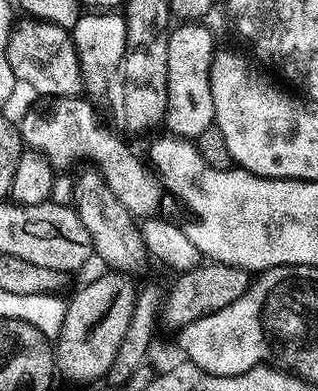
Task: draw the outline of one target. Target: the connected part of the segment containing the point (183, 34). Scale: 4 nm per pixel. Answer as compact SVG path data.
M185 21L168 32L166 101L163 123L168 134L196 140L214 126L215 101L211 101L211 65L215 54L213 35L201 21Z

